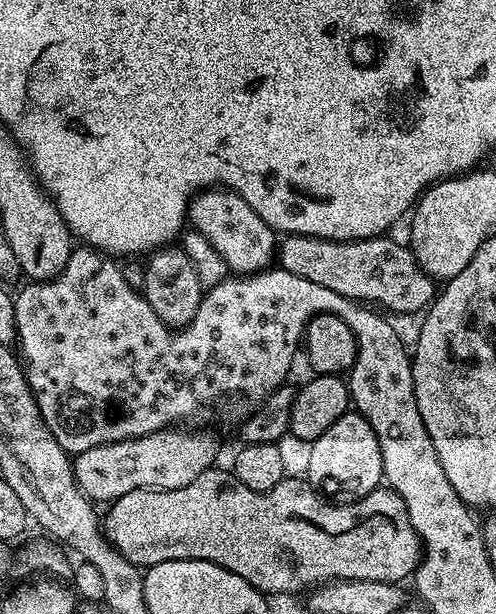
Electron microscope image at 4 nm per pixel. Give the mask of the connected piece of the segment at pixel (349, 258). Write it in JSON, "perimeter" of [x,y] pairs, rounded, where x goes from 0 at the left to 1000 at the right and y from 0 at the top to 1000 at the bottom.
{"perimeter":[[[577,383],[571,396],[567,391],[558,397],[556,428],[567,440],[597,445],[597,451],[613,451],[613,458],[653,464],[653,471],[669,471],[669,477],[685,477],[740,497],[780,500],[770,502],[780,508],[804,507],[810,513],[827,513],[833,507],[851,507],[867,492],[867,498],[877,492],[877,456],[845,432],[817,394],[800,396],[786,388],[679,396],[667,389],[639,389],[619,383]]]}

